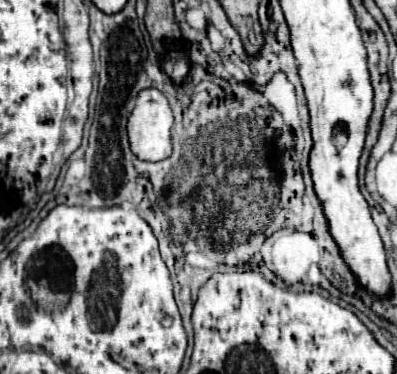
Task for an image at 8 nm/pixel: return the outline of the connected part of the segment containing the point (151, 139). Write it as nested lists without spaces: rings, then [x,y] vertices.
[[[143,89],[139,91],[135,99],[135,109],[129,115],[127,131],[129,131],[129,143],[131,151],[141,161],[163,161],[171,155],[171,125],[173,125],[173,113],[167,103],[167,97],[157,89]]]

